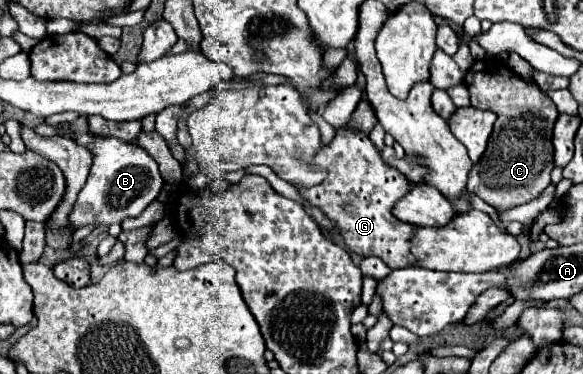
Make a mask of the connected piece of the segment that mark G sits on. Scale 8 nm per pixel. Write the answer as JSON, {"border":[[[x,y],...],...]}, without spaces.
{"border":[[[339,129],[331,145],[323,145],[319,155],[315,155],[311,163],[315,163],[315,167],[319,169],[325,169],[327,179],[317,187],[299,189],[299,193],[305,201],[323,209],[327,217],[337,223],[345,247],[365,257],[377,255],[391,269],[409,267],[409,245],[411,235],[417,231],[417,227],[399,223],[395,217],[391,217],[391,207],[395,205],[395,201],[399,201],[411,189],[407,177],[383,163],[381,155],[367,135],[351,133],[345,129]]]}

